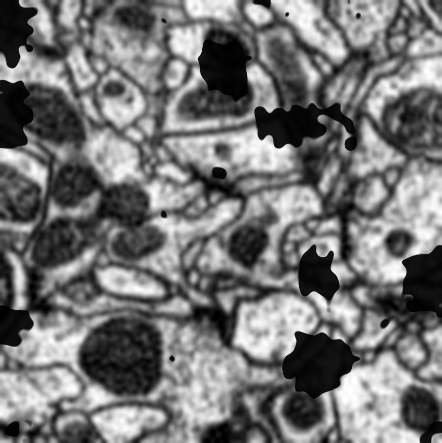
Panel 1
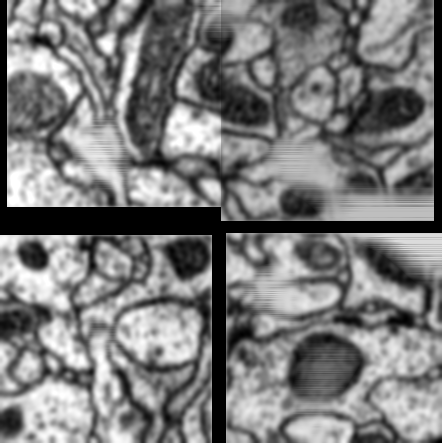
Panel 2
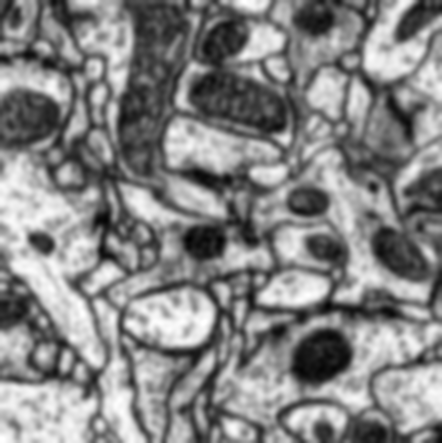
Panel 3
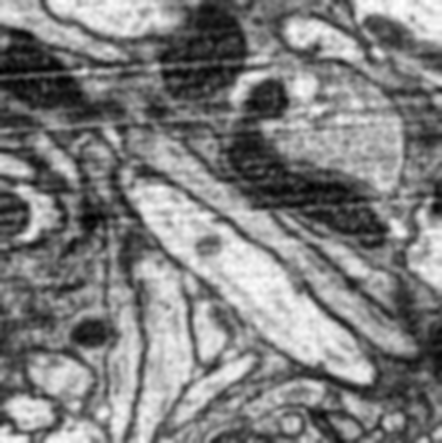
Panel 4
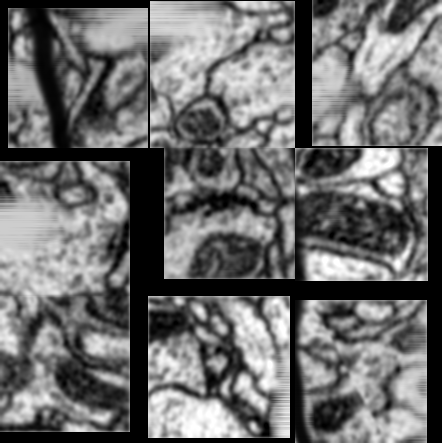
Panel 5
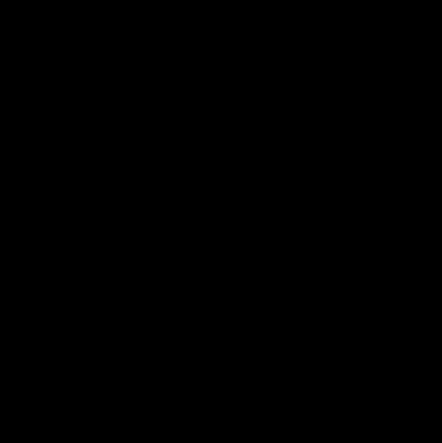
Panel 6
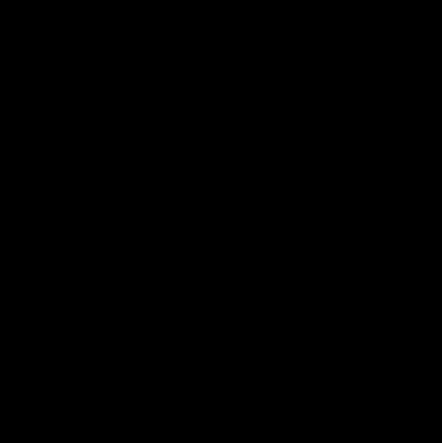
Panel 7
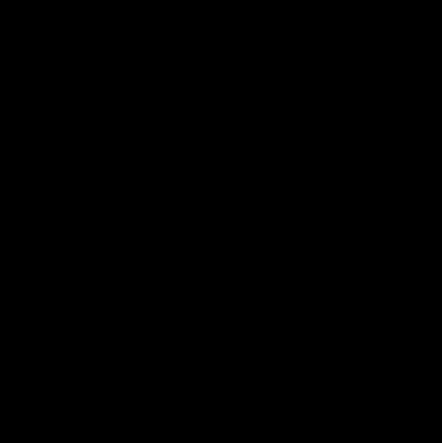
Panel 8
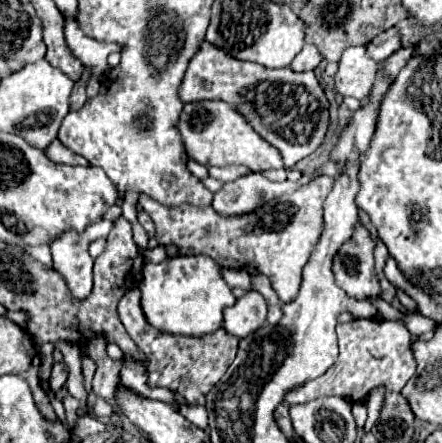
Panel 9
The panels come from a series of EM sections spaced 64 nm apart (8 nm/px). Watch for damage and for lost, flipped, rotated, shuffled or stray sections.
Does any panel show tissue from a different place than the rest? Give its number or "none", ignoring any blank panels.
4

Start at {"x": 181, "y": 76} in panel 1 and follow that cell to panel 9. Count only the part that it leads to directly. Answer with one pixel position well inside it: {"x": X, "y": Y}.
{"x": 308, "y": 59}

